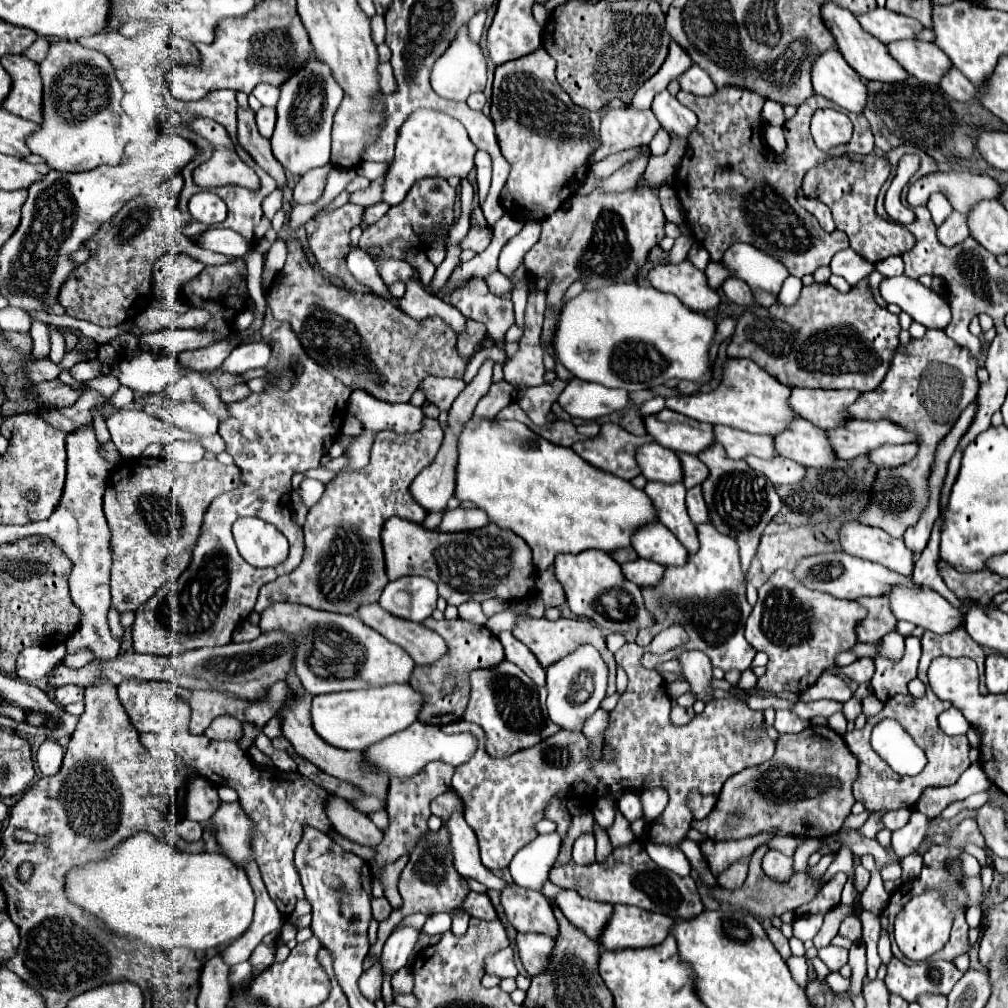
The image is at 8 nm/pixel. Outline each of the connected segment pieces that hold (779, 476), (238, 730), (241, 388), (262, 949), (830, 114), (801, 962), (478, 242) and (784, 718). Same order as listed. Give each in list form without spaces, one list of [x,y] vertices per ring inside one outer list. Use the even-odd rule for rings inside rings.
[[[749,456],[749,458],[745,458],[745,462],[753,470],[765,474],[775,486],[797,484],[797,482],[801,482],[801,478],[805,478],[805,468],[801,464],[789,462],[787,458],[781,458],[781,456],[777,456],[773,460],[761,460],[761,458]]]
[[[219,716],[209,724],[205,734],[211,740],[239,740],[243,736],[242,723],[232,716]]]
[[[243,383],[229,390],[222,391],[220,396],[223,402],[229,404],[247,398],[250,394],[251,390],[246,383]]]
[[[259,944],[259,946],[253,950],[253,954],[249,956],[249,962],[251,962],[251,966],[253,966],[253,972],[257,974],[257,972],[269,968],[269,966],[274,963],[274,950],[267,948],[265,944]]]
[[[817,110],[811,120],[811,134],[815,138],[815,144],[821,150],[831,150],[833,146],[845,144],[851,138],[851,120],[847,114],[837,110]]]
[[[791,956],[787,960],[787,966],[793,974],[793,978],[801,984],[801,986],[807,986],[809,982],[809,976],[807,976],[807,960],[805,958],[799,958],[799,956]]]
[[[471,226],[469,234],[461,242],[461,246],[479,254],[479,252],[483,252],[489,246],[489,242],[491,242],[491,230],[489,228],[475,228],[475,226]]]
[[[777,710],[775,714],[775,730],[779,734],[797,734],[801,730],[805,730],[809,726],[809,722],[797,718],[791,710]]]

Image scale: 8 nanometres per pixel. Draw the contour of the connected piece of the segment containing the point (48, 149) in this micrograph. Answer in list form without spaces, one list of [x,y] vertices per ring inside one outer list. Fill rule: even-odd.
[[[51,40],[49,54],[39,66],[43,78],[43,124],[39,126],[39,132],[27,138],[29,150],[33,154],[39,154],[53,170],[59,172],[85,172],[101,164],[117,166],[121,162],[129,136],[123,122],[123,108],[119,104],[123,88],[115,78],[115,68],[111,66],[109,58],[103,52],[83,48],[79,42]]]

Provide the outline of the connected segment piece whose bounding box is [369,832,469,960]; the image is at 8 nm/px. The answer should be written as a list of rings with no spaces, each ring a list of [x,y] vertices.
[[[429,832],[429,836],[417,844],[417,848],[411,852],[409,864],[401,872],[399,894],[403,898],[403,906],[399,910],[393,910],[389,914],[389,918],[379,924],[377,942],[369,950],[375,956],[375,960],[379,958],[383,944],[389,938],[391,930],[401,922],[403,916],[415,914],[415,912],[421,912],[421,914],[427,914],[427,916],[435,914],[435,912],[453,912],[455,908],[459,908],[459,904],[463,904],[465,896],[469,894],[467,880],[453,866],[449,832]]]

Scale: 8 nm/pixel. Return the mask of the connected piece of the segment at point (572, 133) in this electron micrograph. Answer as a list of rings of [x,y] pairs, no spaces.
[[[543,48],[527,54],[525,58],[509,60],[497,66],[491,100],[491,120],[495,124],[497,142],[501,154],[511,164],[511,174],[507,178],[505,190],[499,194],[499,202],[505,212],[519,222],[545,220],[581,188],[589,170],[589,158],[593,150],[599,148],[601,114],[589,112],[571,102],[569,94],[555,82],[555,60]]]

